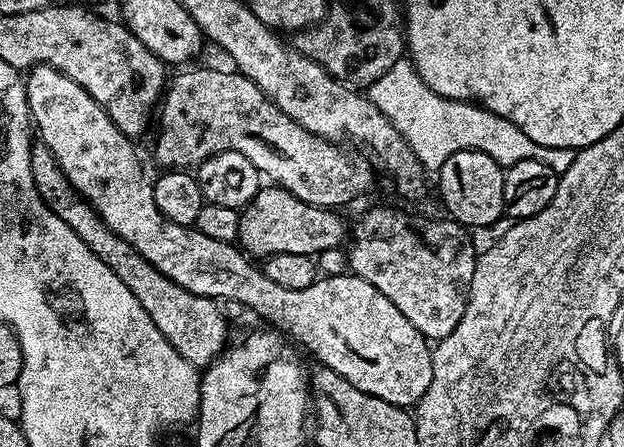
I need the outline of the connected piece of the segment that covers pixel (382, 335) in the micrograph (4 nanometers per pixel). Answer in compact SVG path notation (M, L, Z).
M35 67L32 68L26 76L25 92L27 93L28 109L32 124L34 125L38 138L51 153L51 157L55 157L55 161L59 165L59 169L63 169L63 173L67 177L67 181L75 190L80 193L82 199L95 209L95 213L100 217L112 231L119 237L123 237L123 241L127 241L127 245L131 245L144 257L148 263L155 265L155 269L159 269L159 273L163 273L163 277L167 277L171 281L175 281L175 285L179 285L183 289L187 289L191 293L195 293L199 297L207 297L218 301L237 301L250 312L254 311L257 315L262 315L266 319L266 324L272 325L274 328L280 329L294 344L302 343L311 354L317 358L316 362L322 367L330 367L335 369L335 373L339 373L339 377L347 377L347 381L351 381L351 385L355 385L355 389L363 389L363 393L371 393L371 397L379 397L383 401L387 401L396 407L406 409L416 408L417 403L423 397L423 393L427 393L427 385L431 385L431 373L433 372L433 353L431 350L430 340L423 337L423 333L419 333L419 329L415 329L415 325L411 325L411 321L407 321L407 317L403 317L403 313L399 313L399 309L395 309L395 305L391 305L391 301L387 301L387 297L383 297L383 293L379 293L379 289L375 289L375 285L371 285L367 281L363 281L359 276L346 273L343 275L326 275L319 277L311 285L307 285L307 289L283 289L283 285L275 285L275 281L271 281L271 277L264 275L264 272L255 264L254 260L237 243L228 243L227 241L215 241L212 237L207 237L204 233L199 233L196 226L184 227L183 225L175 225L171 221L167 221L163 217L163 213L159 213L159 205L155 205L155 197L153 196L153 184L150 176L145 176L145 171L141 168L141 159L137 156L137 151L133 148L134 140L128 135L124 135L117 126L111 121L111 117L107 117L107 113L95 101L95 97L91 97L91 93L87 93L87 89L83 89L79 85L75 85L75 81L71 81L71 77L67 77L62 71L56 71L54 67Z

